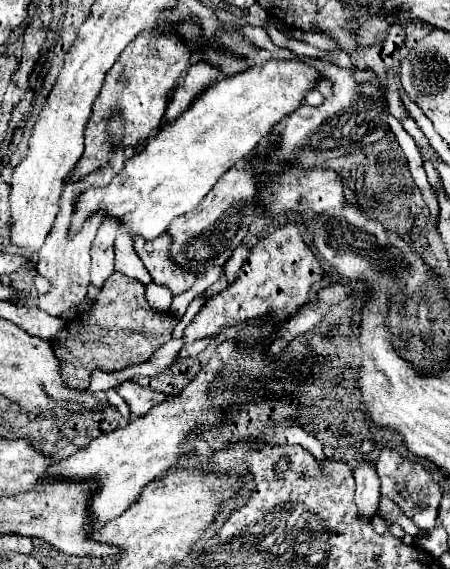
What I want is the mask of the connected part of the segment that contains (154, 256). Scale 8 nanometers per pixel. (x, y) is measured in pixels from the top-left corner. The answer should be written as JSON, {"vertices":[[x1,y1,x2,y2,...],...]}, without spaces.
{"vertices":[[164,234,156,240,142,240,136,238,134,240,134,248,140,256,140,260,144,262,144,266,148,268,152,280,156,284,164,284,170,288,172,296,178,296,182,292,186,292,188,288,192,288,196,276,180,266,176,266,170,260,170,236]]}

